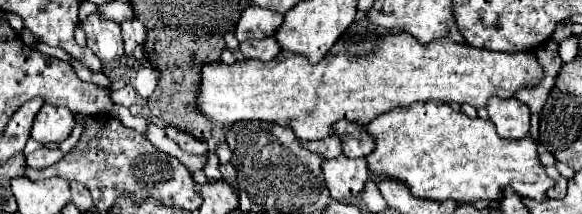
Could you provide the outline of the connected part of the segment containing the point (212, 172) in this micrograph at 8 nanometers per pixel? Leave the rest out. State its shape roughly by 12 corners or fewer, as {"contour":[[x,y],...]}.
{"contour":[[209,153],[204,169],[206,177],[212,181],[223,181],[219,171],[219,159]]}

